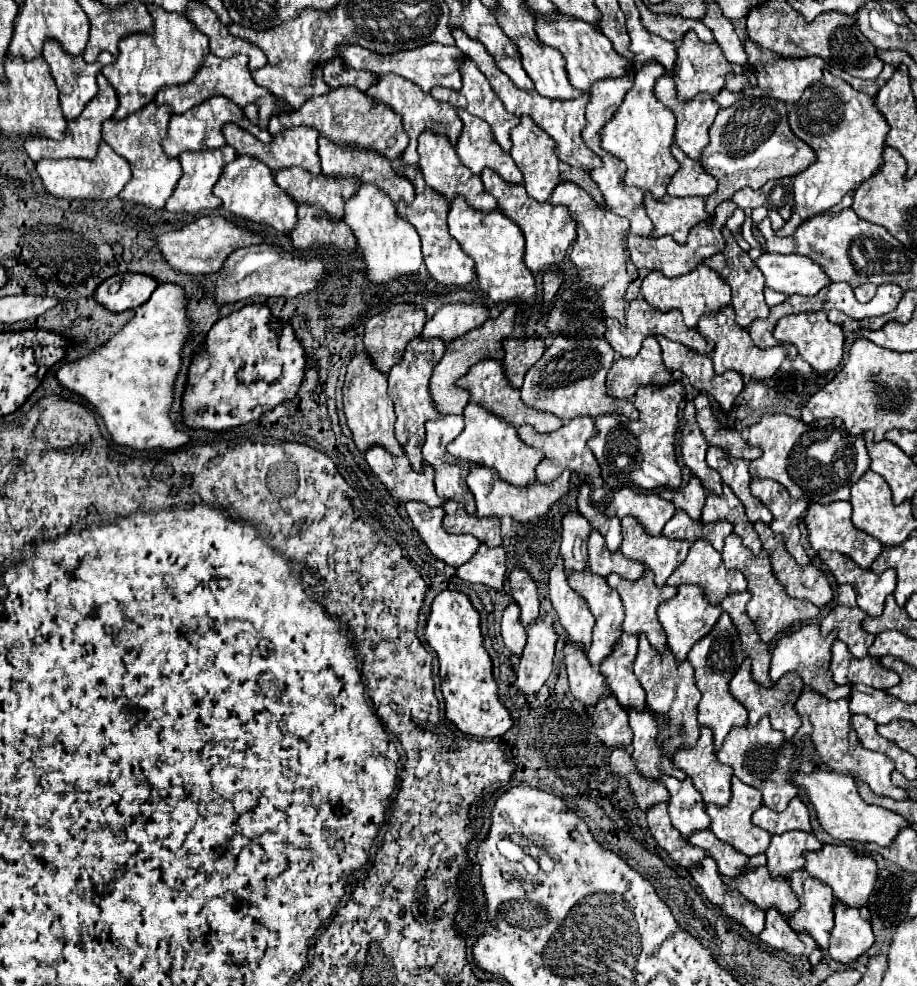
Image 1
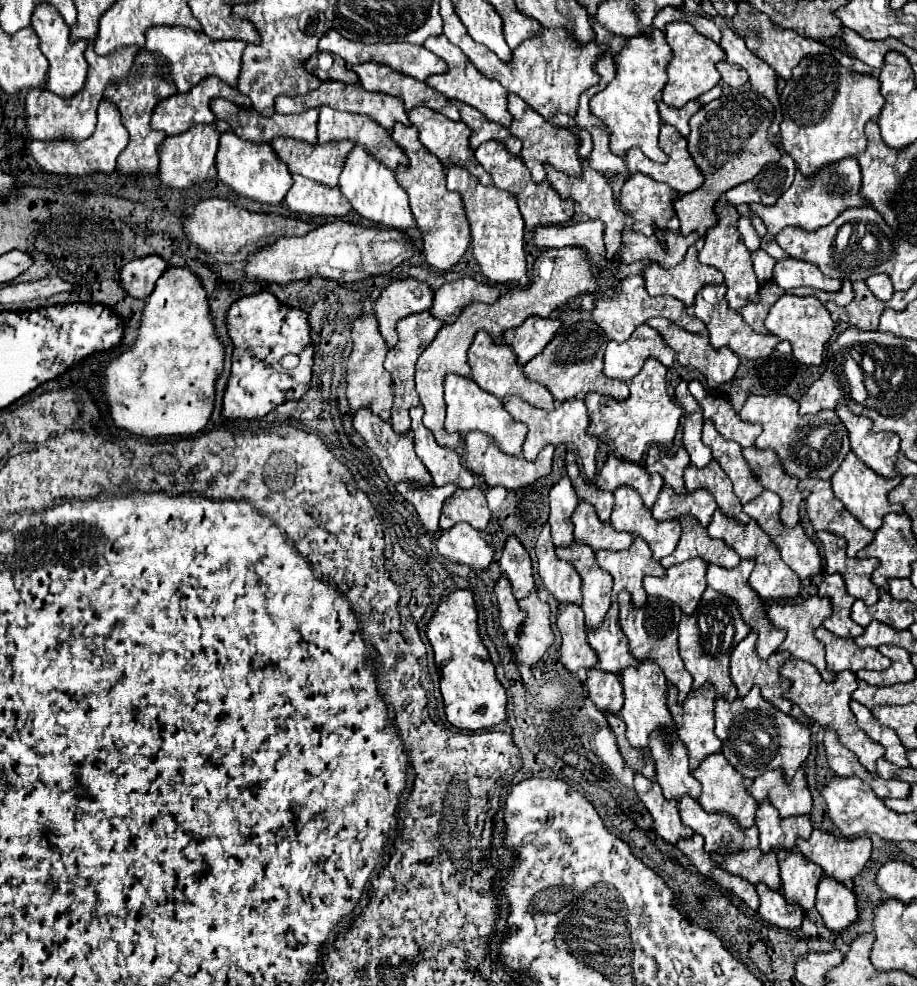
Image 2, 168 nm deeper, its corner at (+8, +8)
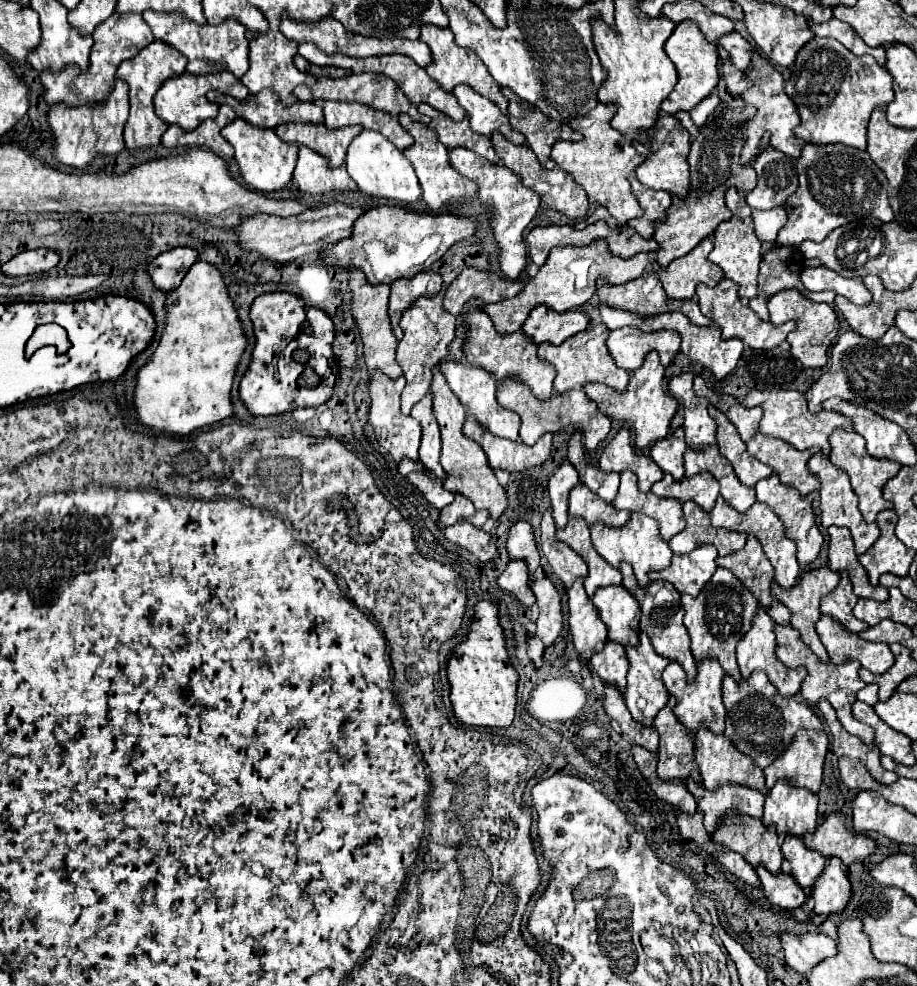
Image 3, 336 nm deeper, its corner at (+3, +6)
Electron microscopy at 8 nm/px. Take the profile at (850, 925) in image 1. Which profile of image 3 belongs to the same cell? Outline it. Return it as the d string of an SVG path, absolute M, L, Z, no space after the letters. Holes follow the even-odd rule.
M828 858L824 872L814 882L812 898L816 902L814 912L822 916L840 914L848 906L852 898L852 886L840 858Z

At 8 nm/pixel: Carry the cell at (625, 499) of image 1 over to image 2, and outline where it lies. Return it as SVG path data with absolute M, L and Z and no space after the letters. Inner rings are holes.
M607 454L607 460L599 472L599 476L595 476L595 484L601 490L615 490L619 488L619 484L627 484L631 488L635 488L639 492L639 496L643 498L645 506L651 508L653 502L657 500L657 494L663 486L661 476L649 474L647 468L643 468L641 464L633 464L627 460L617 460L617 456Z

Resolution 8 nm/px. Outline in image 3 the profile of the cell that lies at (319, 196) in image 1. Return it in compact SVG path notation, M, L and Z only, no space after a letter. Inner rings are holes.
M280 124L276 128L276 134L280 140L288 144L306 146L320 156L328 160L330 168L342 166L346 158L346 150L354 136L362 132L360 126L350 128L338 128L338 130L326 130L326 126L314 126L314 124Z

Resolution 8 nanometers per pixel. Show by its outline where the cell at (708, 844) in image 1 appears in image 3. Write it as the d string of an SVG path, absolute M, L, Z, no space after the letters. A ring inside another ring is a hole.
M686 782L686 786L698 802L698 812L704 814L704 826L710 836L720 828L724 814L732 810L750 818L762 818L764 798L758 790L746 790L744 786L722 786L716 792L708 792L696 782Z

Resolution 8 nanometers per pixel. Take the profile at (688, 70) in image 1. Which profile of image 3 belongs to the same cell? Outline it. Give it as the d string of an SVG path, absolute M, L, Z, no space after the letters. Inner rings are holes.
M680 22L676 24L672 36L666 40L664 50L668 54L668 58L674 62L676 70L678 70L678 84L674 86L674 90L670 92L670 96L662 102L660 110L666 114L676 114L680 110L692 110L702 98L710 96L714 92L714 88L720 82L720 72L718 72L718 48L716 44L708 42L704 38L704 34L700 32L696 22Z

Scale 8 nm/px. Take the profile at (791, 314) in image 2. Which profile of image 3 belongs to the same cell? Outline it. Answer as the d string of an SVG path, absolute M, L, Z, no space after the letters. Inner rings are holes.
M782 290L782 292L774 294L768 302L768 310L770 310L770 322L776 326L780 326L788 320L796 322L796 330L788 334L790 352L794 354L794 358L798 358L808 368L822 368L828 360L826 352L838 334L840 324L838 324L836 312L828 304L816 304L816 302L804 298L798 290Z

